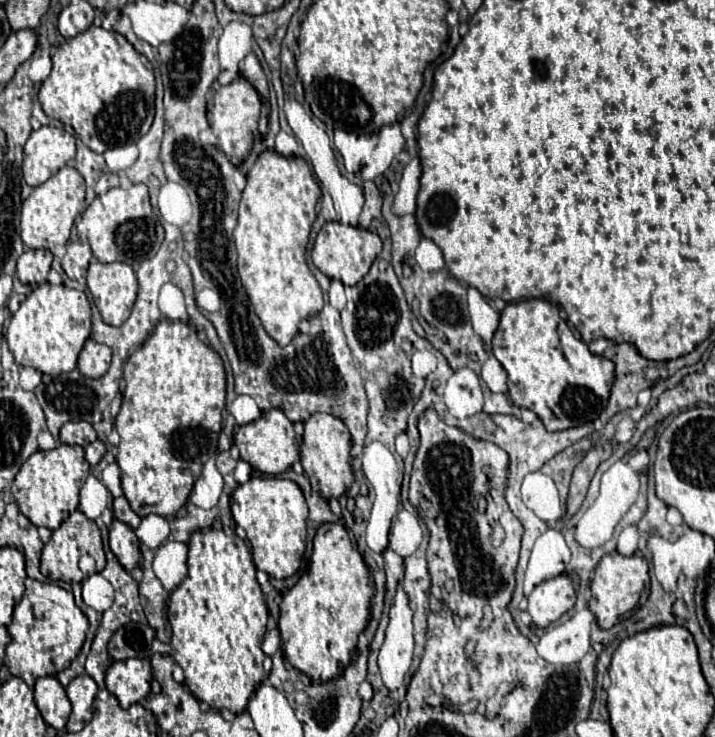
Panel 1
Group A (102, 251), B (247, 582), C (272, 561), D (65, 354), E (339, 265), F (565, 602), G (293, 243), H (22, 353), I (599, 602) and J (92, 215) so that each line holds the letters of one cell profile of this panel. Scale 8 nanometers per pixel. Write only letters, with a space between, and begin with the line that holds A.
A J
B
C
D H
E
F
G
I

